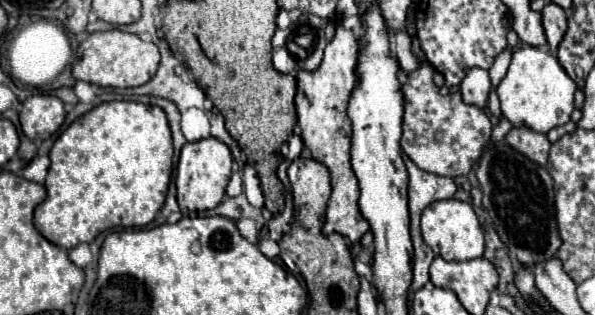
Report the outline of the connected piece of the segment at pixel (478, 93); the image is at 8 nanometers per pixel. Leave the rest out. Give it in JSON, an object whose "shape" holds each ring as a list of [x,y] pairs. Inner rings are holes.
{"shape":[[[471,68],[461,82],[461,94],[467,104],[475,104],[479,108],[487,106],[487,96],[491,90],[489,72],[483,68]]]}

